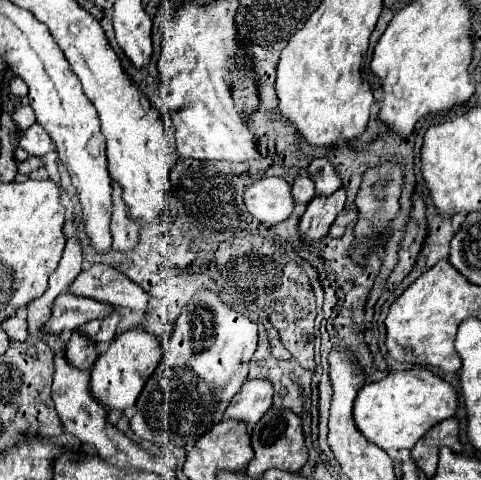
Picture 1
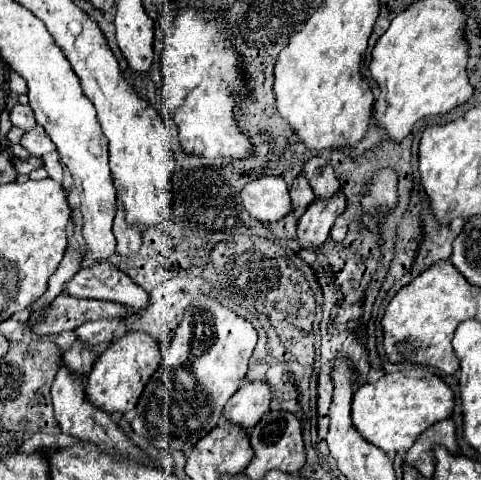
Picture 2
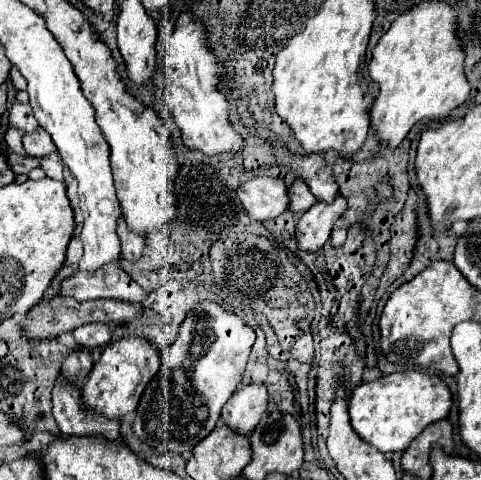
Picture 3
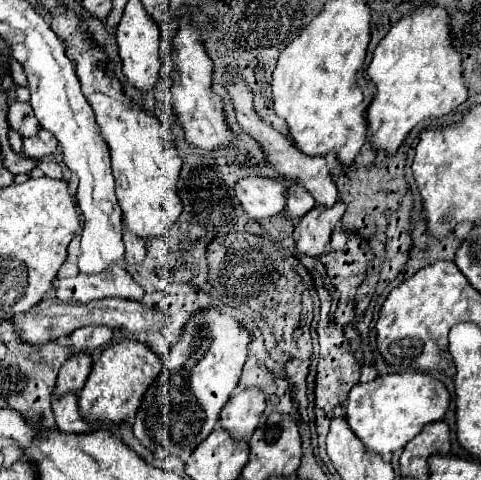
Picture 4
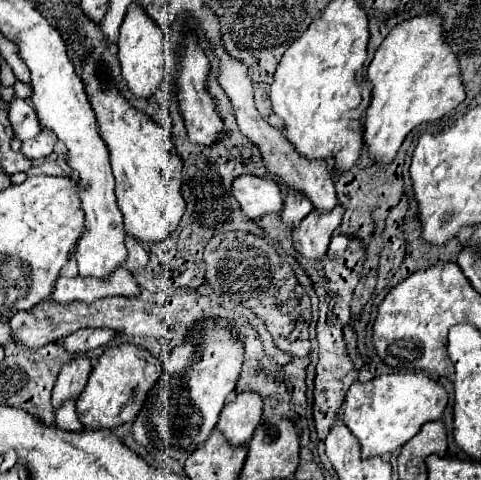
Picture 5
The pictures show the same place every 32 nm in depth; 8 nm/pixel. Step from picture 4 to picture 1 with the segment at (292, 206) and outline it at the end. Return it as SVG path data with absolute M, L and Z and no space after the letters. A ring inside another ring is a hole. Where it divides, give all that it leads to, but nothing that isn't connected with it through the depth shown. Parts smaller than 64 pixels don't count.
M300 170L298 176L294 178L294 184L292 184L292 198L294 198L294 204L306 206L314 196L316 196L316 192L314 192L312 180L308 178L308 172L306 172L306 170Z

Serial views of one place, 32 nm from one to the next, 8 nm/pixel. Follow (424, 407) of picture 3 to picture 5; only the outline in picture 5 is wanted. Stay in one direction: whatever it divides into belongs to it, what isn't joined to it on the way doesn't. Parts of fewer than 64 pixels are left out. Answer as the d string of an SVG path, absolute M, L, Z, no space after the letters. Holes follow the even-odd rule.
M390 374L370 382L354 382L342 404L342 422L358 438L364 458L384 456L402 448L418 434L422 424L438 420L448 404L444 388L426 374Z

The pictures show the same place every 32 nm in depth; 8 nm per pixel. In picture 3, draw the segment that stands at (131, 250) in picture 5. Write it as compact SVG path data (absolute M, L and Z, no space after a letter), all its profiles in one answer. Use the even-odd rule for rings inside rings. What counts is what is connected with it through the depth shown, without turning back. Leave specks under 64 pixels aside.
M122 216L118 222L118 232L120 232L120 242L122 242L122 258L126 260L138 260L144 250L144 236L134 234L126 228Z

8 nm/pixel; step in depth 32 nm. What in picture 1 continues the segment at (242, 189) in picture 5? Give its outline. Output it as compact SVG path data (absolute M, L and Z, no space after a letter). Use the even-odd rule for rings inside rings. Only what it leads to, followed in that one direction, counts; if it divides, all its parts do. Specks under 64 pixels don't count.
M260 178L244 190L248 212L266 226L286 220L294 210L290 184L284 178Z

